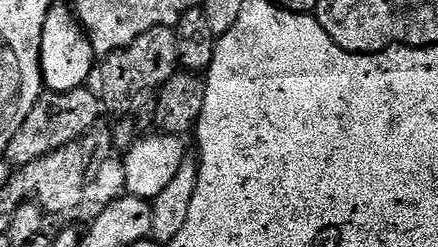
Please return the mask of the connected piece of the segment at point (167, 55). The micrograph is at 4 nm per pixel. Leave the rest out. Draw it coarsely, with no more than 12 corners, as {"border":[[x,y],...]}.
{"border":[[155,28],[103,61],[105,101],[128,114],[176,75],[181,37]]}

